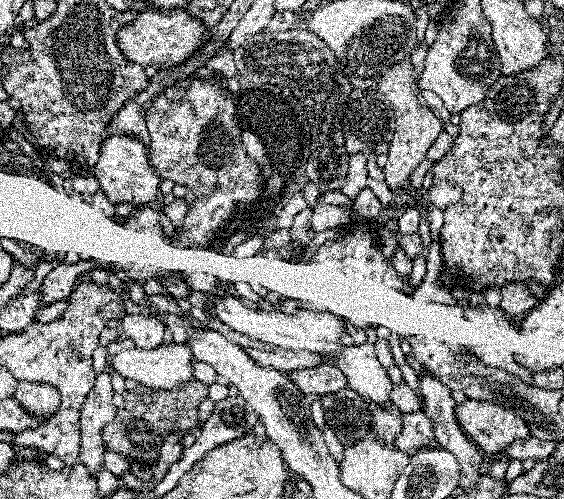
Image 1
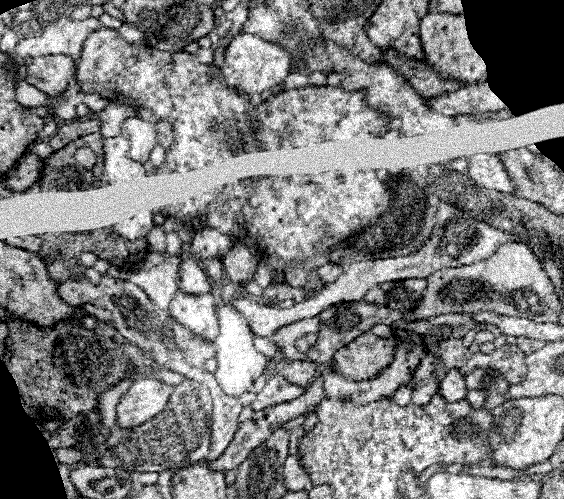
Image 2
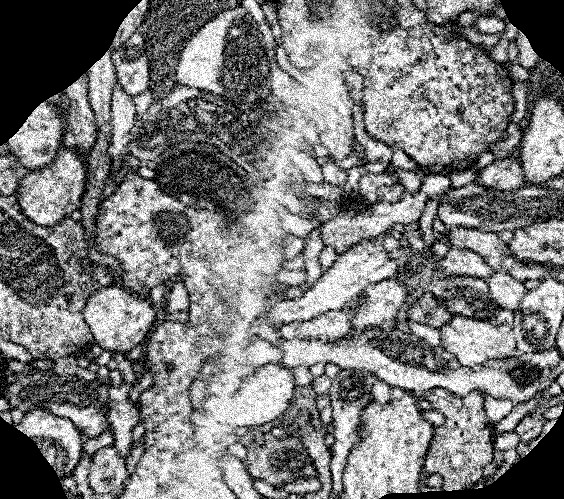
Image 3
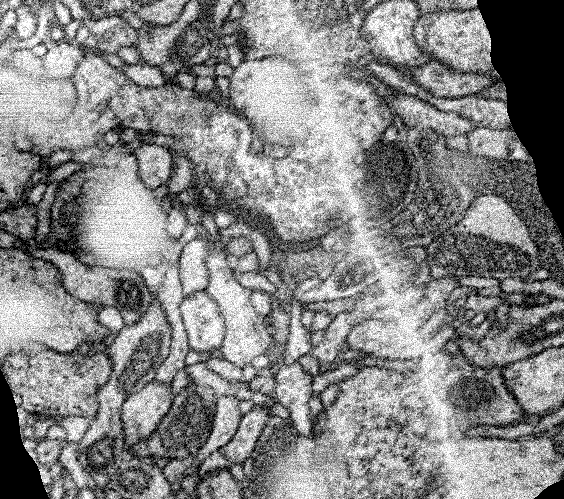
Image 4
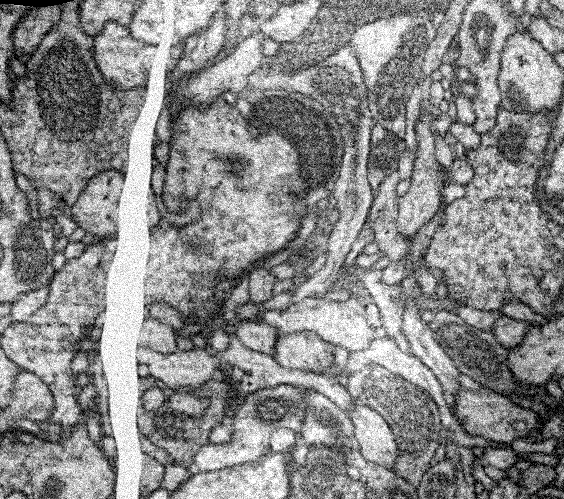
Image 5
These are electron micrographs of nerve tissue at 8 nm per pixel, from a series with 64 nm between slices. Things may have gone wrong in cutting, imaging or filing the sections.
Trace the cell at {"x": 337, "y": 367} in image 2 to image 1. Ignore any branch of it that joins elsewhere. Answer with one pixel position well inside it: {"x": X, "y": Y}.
{"x": 417, "y": 129}

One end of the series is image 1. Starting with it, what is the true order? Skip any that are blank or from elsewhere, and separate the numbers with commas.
1, 3, 4, 5, 2

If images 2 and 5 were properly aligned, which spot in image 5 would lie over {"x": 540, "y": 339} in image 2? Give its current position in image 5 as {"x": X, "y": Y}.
{"x": 451, "y": 41}

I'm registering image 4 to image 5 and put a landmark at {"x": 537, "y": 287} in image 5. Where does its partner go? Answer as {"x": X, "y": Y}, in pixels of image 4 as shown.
{"x": 356, "y": 495}

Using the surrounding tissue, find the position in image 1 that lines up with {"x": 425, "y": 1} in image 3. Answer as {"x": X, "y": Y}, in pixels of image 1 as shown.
{"x": 550, "y": 125}

